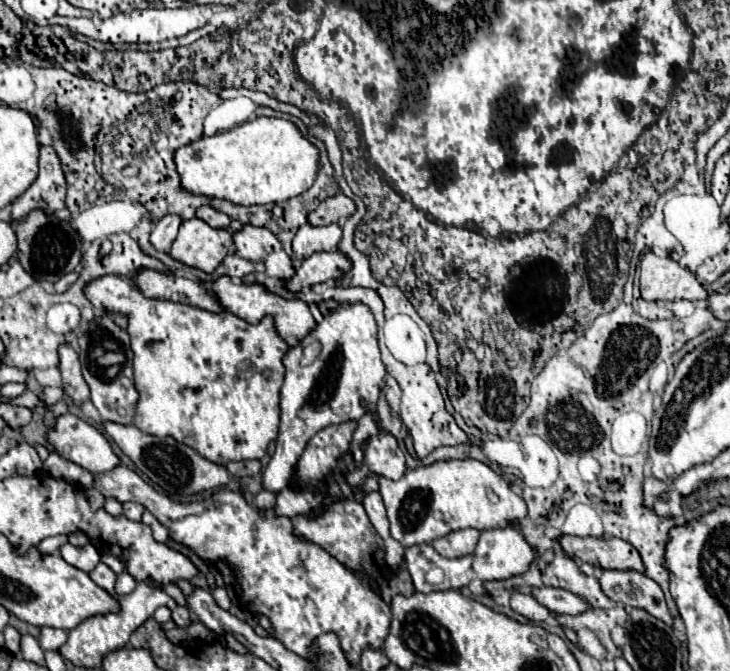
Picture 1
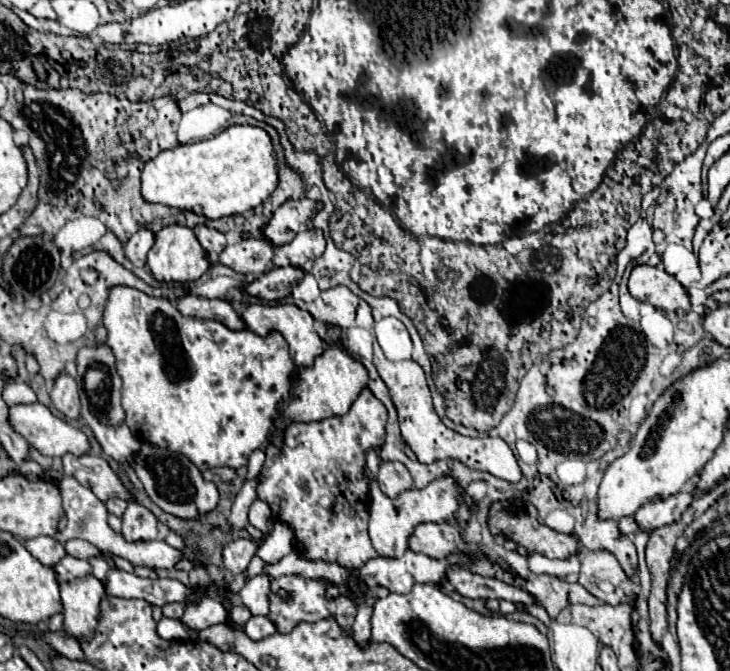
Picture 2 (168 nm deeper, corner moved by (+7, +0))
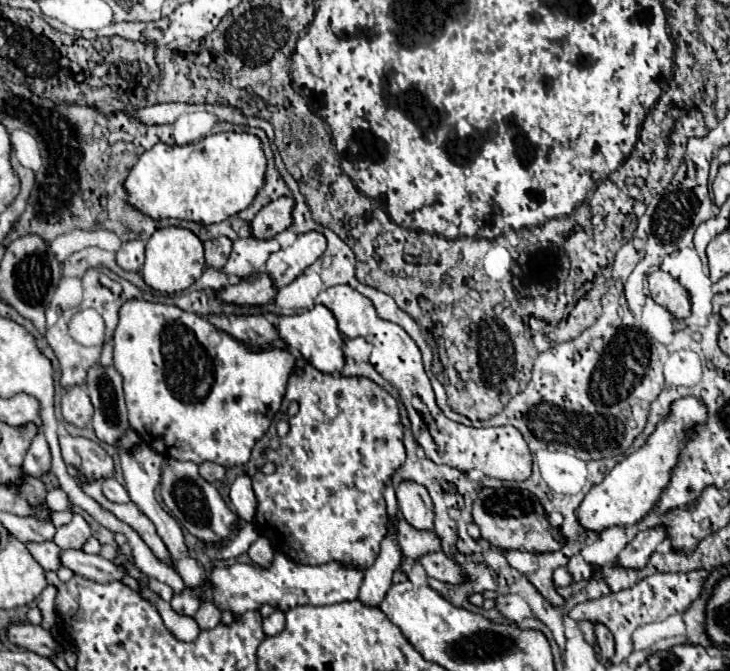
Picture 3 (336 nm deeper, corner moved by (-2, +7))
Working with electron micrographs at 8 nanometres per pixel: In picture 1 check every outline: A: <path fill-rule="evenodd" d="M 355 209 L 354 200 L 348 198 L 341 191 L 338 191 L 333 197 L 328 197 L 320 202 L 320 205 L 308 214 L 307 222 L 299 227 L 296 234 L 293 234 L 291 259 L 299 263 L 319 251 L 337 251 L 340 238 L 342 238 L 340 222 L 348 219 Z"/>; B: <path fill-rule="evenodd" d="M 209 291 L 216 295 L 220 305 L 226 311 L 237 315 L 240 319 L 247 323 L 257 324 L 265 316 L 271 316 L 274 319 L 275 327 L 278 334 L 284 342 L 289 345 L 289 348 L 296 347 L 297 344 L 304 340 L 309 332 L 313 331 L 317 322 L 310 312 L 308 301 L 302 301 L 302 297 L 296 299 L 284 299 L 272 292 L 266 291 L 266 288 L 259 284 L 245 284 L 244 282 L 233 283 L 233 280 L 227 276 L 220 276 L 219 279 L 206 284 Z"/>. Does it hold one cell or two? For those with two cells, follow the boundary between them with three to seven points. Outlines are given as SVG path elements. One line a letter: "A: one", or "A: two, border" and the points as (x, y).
A: two, border (306, 222), (313, 226), (332, 222), (339, 223)
B: one

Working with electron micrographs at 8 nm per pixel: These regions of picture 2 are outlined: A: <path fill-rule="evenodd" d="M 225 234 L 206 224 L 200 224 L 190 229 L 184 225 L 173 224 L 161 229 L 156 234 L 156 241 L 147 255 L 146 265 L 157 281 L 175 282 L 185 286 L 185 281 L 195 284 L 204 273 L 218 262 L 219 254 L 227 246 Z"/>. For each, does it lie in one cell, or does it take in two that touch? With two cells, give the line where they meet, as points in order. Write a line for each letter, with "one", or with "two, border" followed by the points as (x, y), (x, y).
A: two, border (193, 229), (194, 235), (212, 263)

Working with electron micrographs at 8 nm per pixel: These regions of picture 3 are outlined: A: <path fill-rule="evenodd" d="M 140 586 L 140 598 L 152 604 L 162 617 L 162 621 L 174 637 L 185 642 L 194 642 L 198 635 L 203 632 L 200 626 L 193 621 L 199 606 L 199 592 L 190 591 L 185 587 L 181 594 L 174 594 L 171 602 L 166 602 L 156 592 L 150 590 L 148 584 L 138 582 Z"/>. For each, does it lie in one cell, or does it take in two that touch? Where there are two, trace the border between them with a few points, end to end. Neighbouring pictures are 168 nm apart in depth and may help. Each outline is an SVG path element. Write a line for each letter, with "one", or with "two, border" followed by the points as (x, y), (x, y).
A: two, border (169, 602), (169, 605), (175, 611), (191, 620)

